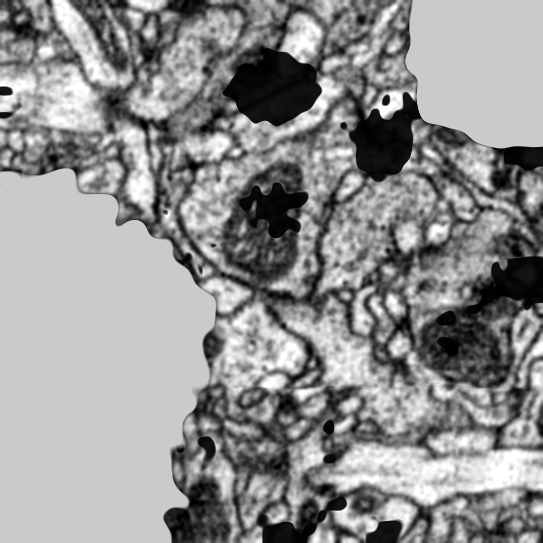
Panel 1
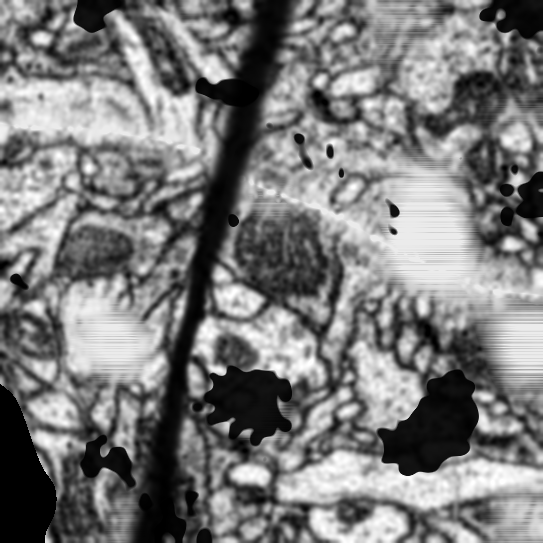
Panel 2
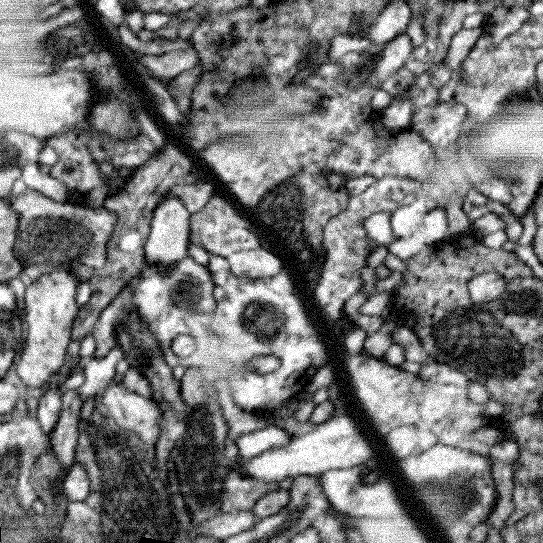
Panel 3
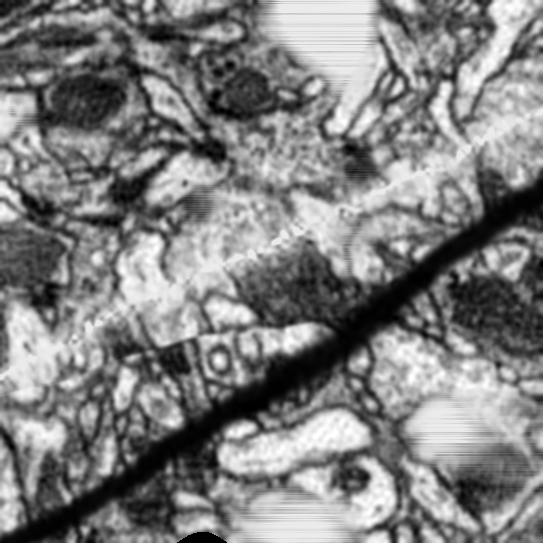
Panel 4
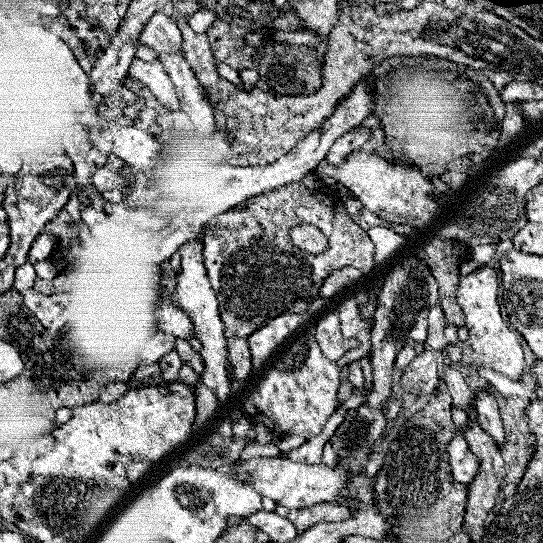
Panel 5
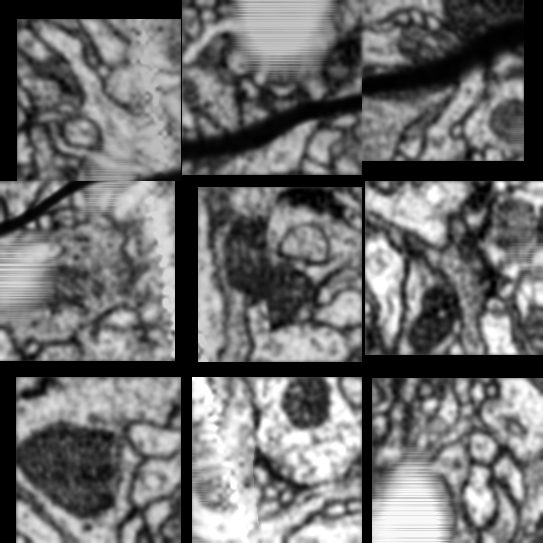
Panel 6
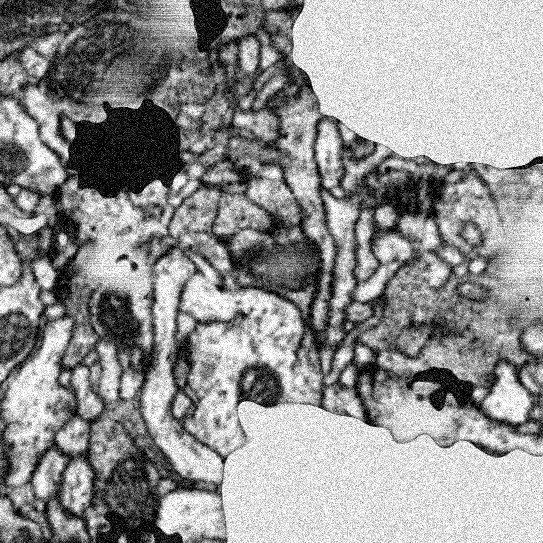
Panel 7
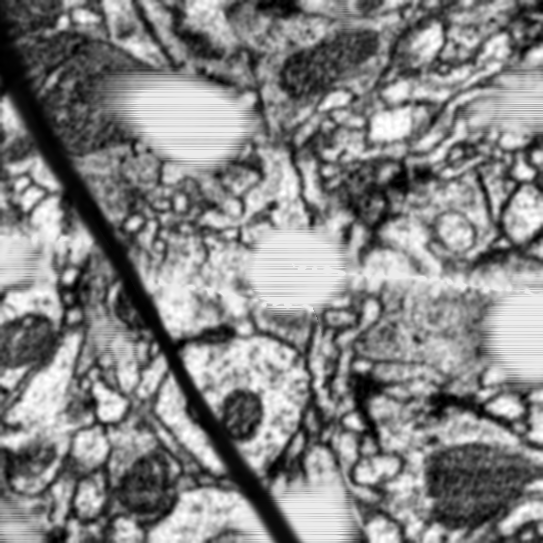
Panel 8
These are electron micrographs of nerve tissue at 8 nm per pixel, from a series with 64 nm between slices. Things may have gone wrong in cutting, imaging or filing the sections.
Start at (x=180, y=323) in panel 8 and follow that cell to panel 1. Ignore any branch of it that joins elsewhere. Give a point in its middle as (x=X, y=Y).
(x=222, y=296)

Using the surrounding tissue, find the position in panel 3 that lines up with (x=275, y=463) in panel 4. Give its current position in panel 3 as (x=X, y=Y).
(x=286, y=471)

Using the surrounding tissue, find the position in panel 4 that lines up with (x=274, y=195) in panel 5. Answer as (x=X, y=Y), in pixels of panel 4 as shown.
(x=258, y=210)

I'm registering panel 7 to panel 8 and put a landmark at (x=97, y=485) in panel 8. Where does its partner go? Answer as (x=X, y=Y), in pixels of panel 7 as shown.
(x=77, y=488)

